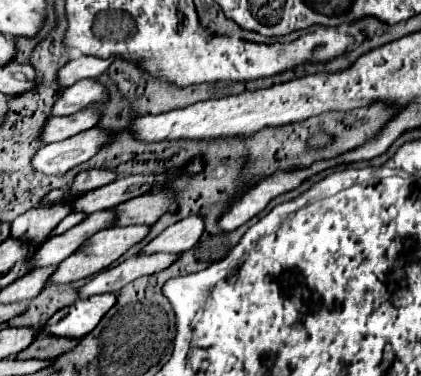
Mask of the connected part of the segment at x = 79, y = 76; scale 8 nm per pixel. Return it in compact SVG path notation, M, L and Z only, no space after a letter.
M82 56L82 58L70 60L68 66L60 68L60 72L58 72L60 86L68 88L68 86L72 86L78 80L98 78L98 76L102 76L108 70L108 66L112 62L114 62L114 58L96 58L96 56Z

